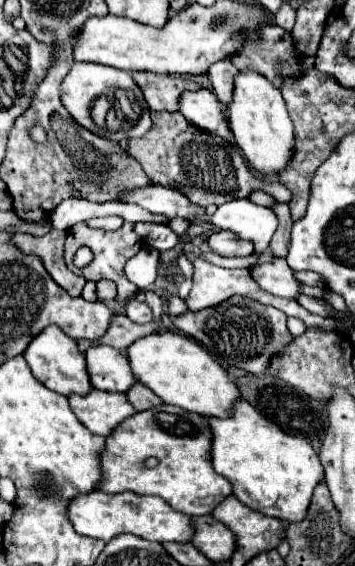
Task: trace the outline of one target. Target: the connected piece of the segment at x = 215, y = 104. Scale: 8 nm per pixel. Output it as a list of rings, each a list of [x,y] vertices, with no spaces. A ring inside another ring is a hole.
[[[209,89],[183,91],[179,97],[179,113],[183,113],[187,121],[207,133],[215,133],[227,137],[227,141],[233,141],[233,133],[225,119],[225,109],[219,107],[221,105],[217,97]]]

